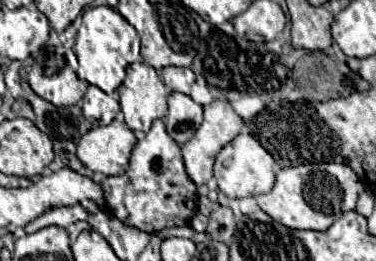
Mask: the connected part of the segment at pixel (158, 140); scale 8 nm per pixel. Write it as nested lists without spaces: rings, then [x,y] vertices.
[[[161,119],[153,121],[149,133],[137,141],[127,173],[107,177],[101,187],[105,191],[107,209],[125,225],[137,227],[145,233],[157,233],[165,227],[187,225],[197,209],[197,187],[187,177],[181,149],[167,135]]]

